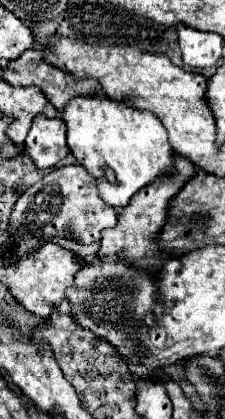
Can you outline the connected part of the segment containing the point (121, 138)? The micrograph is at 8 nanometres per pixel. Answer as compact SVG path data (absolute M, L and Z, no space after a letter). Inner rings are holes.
M79 96L65 106L61 118L67 124L67 144L71 152L95 178L103 202L115 210L125 208L135 192L155 182L159 176L175 172L175 154L167 142L167 130L151 112L139 112L109 98ZM105 168L115 172L115 182L105 178Z

